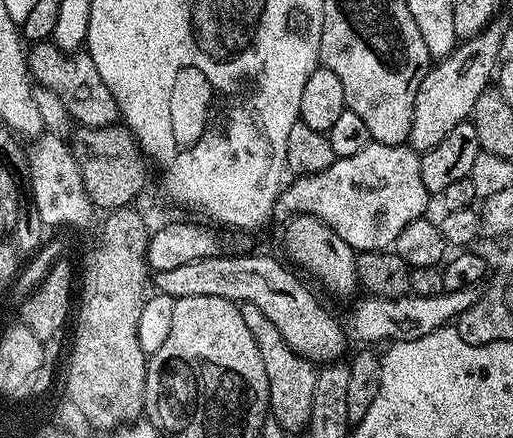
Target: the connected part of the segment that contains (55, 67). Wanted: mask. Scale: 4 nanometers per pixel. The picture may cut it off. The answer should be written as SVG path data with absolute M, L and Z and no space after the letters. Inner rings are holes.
M50 40L39 42L29 51L28 69L41 89L51 90L60 96L64 108L79 127L105 128L119 121L116 100L112 92L108 92L108 84L104 84L100 72L96 72L96 64L92 64L89 53L67 52Z

